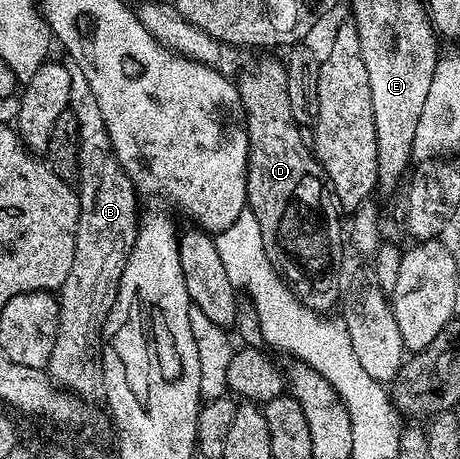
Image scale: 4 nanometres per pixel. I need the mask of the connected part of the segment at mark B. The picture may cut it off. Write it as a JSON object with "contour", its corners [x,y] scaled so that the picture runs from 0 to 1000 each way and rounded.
{"contour":[[[161,135],[148,137],[146,150],[146,233],[167,257],[172,285],[172,481],[159,580],[150,580],[150,606],[141,606],[137,625],[124,636],[128,725],[124,745],[115,745],[115,771],[107,771],[100,808],[130,839],[196,867],[224,843],[224,712],[237,675],[246,675],[272,571],[307,514],[307,436],[280,379],[272,379],[263,353],[254,353],[246,309],[237,309],[237,283],[228,283],[228,257],[220,257],[211,214],[193,190],[193,170],[176,161]]]}

